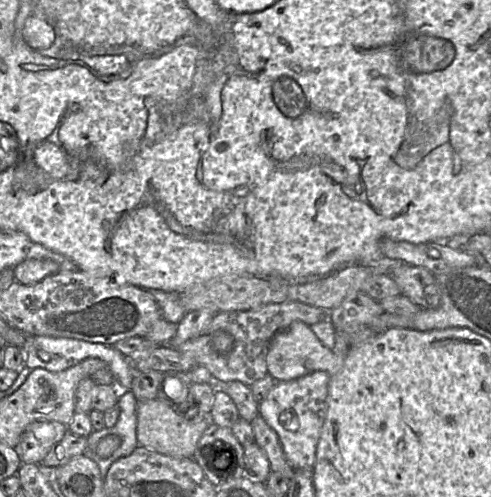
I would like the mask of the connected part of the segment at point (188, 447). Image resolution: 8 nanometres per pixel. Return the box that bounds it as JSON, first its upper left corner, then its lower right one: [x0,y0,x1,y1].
[137,398,212,459]

